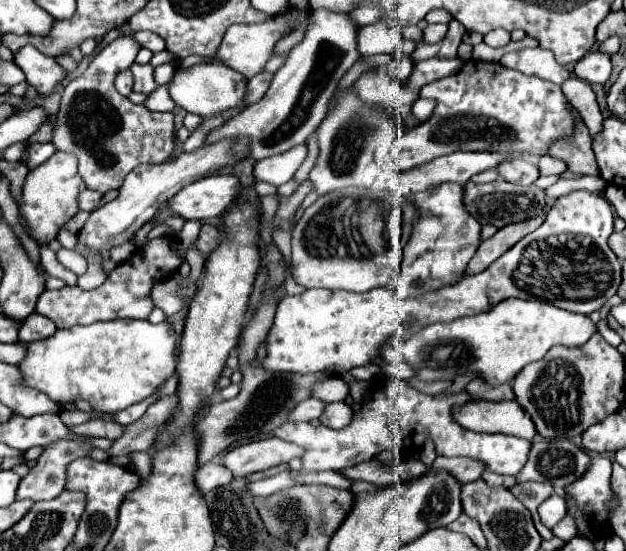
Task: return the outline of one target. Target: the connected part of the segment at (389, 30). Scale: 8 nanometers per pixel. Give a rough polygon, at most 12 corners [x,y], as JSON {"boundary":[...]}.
{"boundary":[[390,16],[358,30],[362,56],[394,54],[402,30]]}

